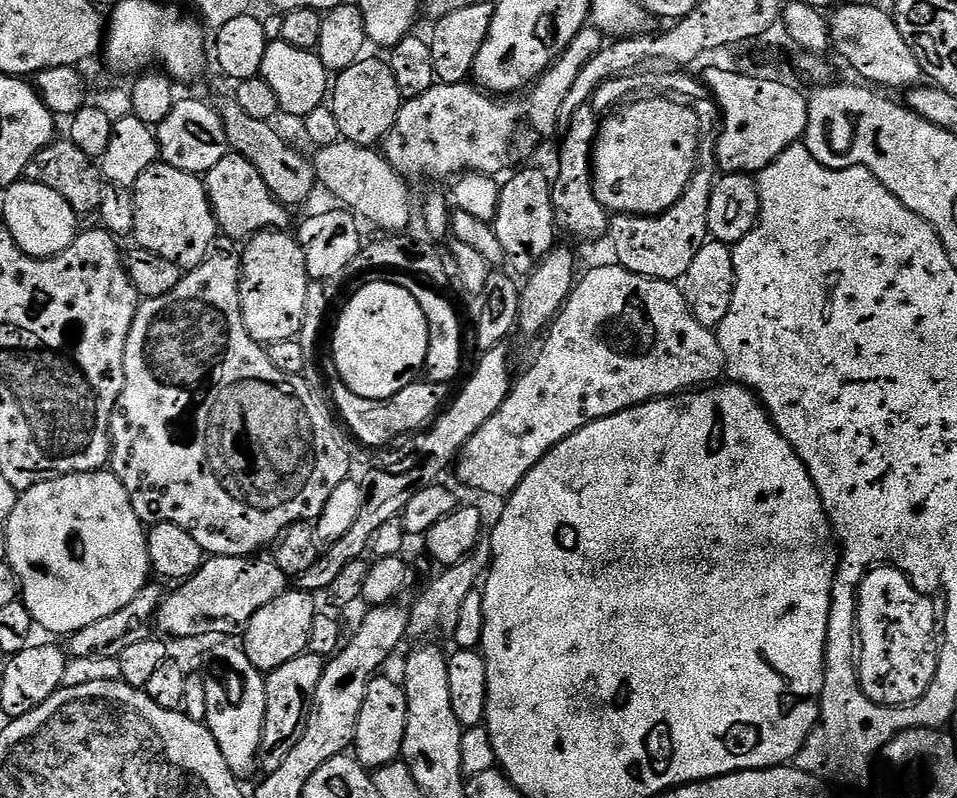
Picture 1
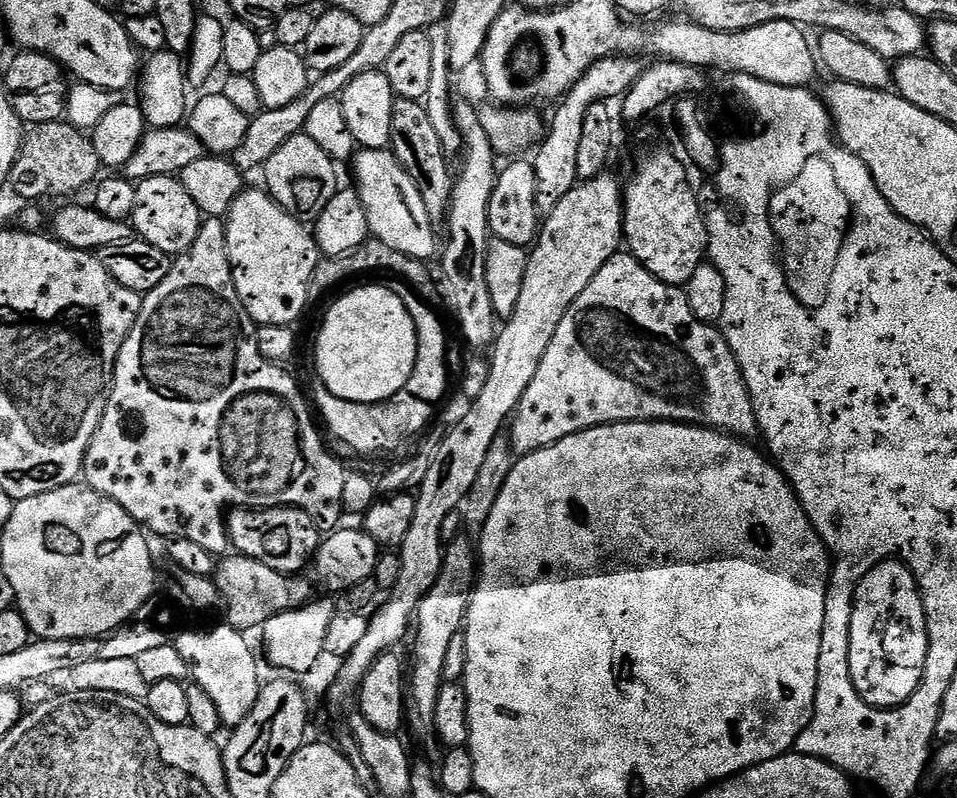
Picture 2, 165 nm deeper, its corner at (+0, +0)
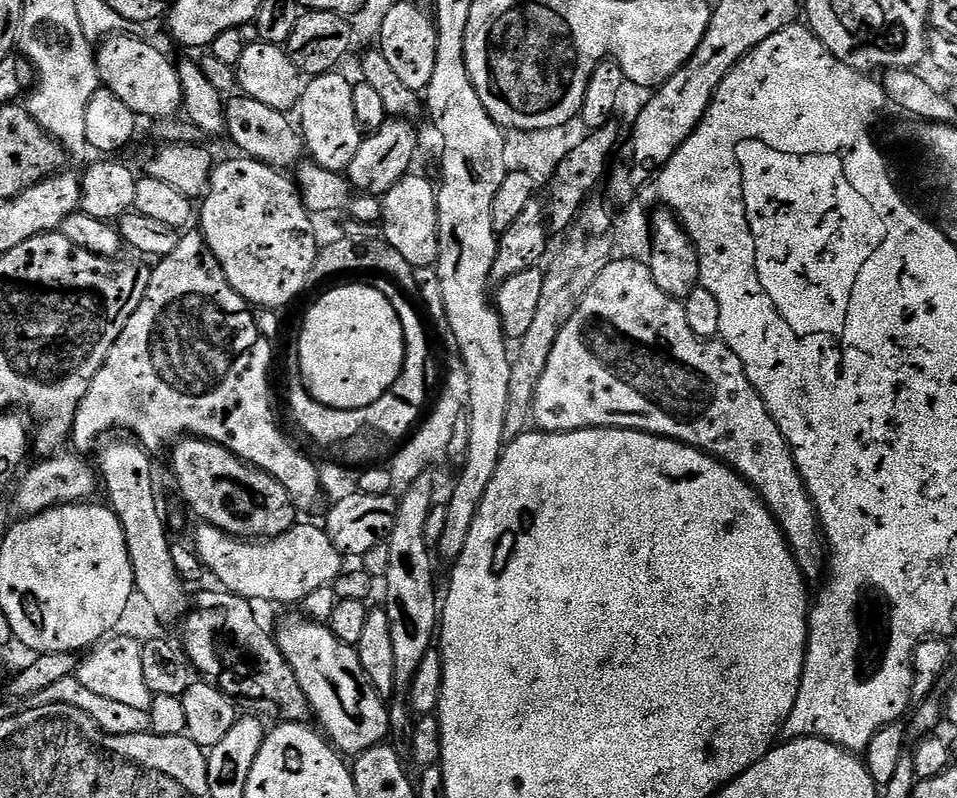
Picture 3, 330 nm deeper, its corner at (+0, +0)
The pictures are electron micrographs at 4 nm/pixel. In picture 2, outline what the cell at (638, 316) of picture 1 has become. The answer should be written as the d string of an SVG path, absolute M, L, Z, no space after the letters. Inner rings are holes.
M617 254L590 278L590 286L558 322L550 347L542 354L538 374L526 386L520 407L510 420L512 451L517 457L549 448L587 428L626 424L633 420L666 420L714 428L737 438L756 436L756 415L746 382L719 327L703 324L690 310L688 293L675 284L664 284L631 254Z

